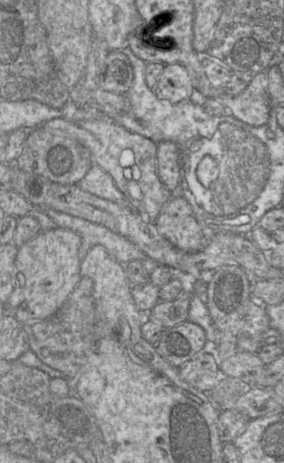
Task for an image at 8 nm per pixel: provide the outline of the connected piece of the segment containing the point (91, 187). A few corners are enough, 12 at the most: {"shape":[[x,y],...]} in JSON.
{"shape":[[91,166],[77,186],[99,198],[129,206],[111,175]]}

